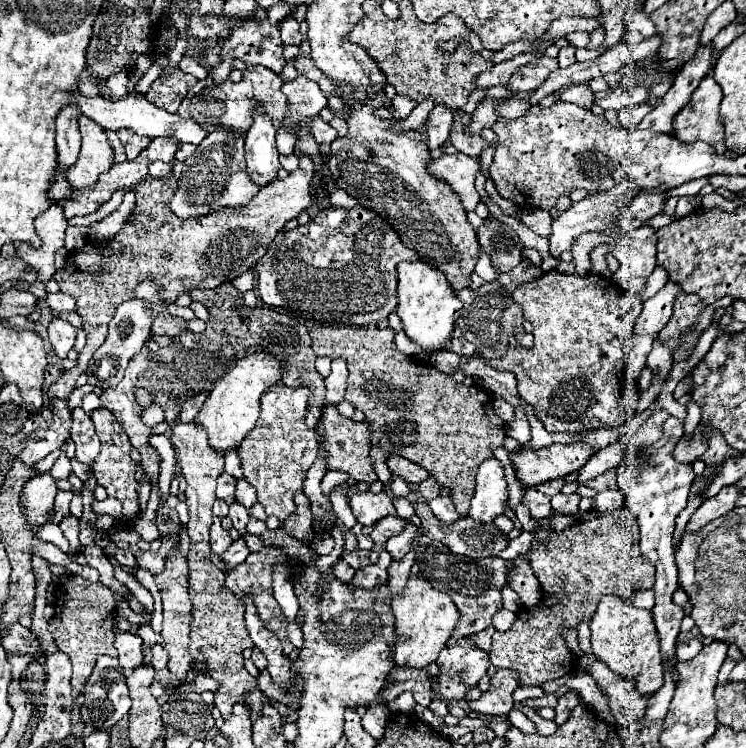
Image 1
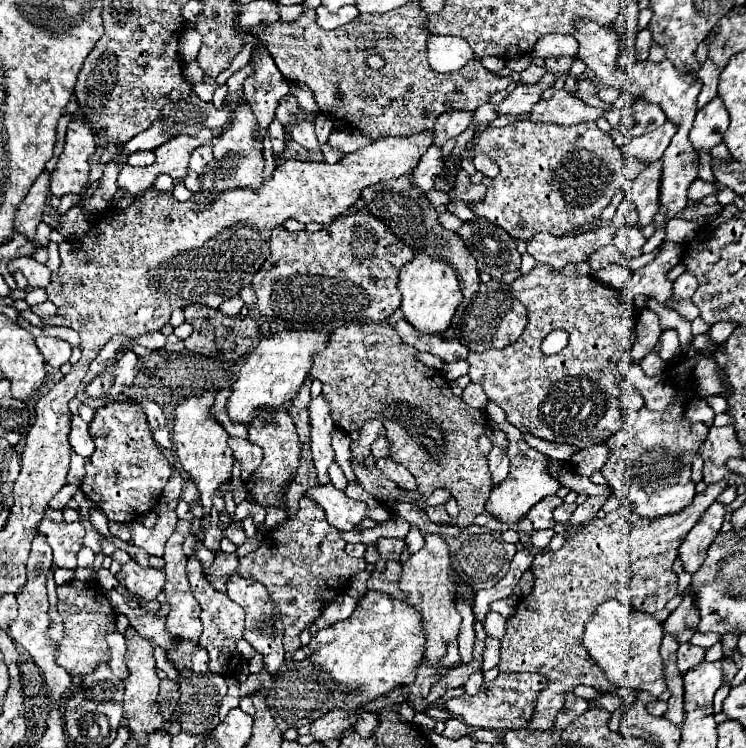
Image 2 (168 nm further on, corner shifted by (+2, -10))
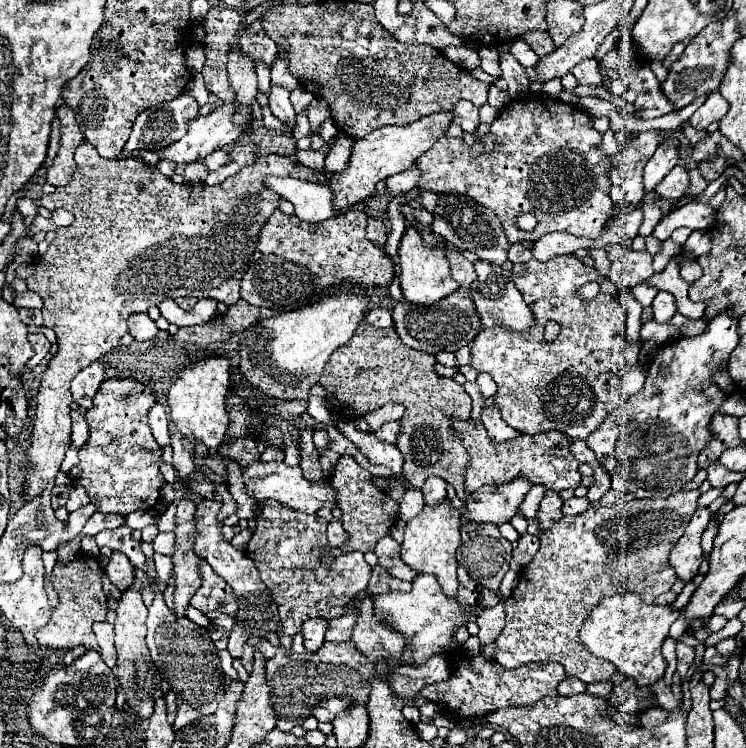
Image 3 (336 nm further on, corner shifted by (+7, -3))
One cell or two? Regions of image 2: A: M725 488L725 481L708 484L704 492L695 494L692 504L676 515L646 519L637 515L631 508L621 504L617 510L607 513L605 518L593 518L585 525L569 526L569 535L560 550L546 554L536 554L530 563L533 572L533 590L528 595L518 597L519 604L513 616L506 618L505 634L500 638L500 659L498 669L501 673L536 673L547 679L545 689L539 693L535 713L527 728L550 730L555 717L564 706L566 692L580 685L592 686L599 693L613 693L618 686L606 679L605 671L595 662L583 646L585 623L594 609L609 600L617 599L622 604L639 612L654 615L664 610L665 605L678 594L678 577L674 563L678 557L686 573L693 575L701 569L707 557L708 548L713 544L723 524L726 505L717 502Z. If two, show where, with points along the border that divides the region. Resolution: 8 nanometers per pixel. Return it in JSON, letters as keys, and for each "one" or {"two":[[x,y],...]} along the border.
{"A":{"two":[[716,501],[696,521],[682,540],[678,548],[678,556]]}}

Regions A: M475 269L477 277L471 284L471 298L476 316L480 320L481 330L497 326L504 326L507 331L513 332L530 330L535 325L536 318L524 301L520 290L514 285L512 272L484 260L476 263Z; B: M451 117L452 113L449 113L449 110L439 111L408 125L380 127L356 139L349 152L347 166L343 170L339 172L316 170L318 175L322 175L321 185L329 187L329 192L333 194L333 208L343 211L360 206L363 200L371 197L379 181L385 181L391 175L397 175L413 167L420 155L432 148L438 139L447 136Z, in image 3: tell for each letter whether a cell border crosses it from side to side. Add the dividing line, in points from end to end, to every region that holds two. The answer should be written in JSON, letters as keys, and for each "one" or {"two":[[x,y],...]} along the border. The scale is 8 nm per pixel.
{"A":"one","B":"one"}

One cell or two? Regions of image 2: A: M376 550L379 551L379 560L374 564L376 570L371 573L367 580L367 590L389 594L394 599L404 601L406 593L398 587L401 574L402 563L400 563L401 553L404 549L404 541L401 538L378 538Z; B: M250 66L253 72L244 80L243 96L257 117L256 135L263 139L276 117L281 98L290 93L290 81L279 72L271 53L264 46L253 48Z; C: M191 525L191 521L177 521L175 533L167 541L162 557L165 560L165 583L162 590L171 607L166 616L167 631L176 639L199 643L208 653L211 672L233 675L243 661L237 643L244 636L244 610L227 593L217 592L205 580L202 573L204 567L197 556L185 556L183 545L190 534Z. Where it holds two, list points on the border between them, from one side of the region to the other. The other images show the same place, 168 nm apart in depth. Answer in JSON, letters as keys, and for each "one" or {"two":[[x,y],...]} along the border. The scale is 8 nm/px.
{"A":{"two":[[399,561],[391,559],[383,570],[376,569]]},"B":"one","C":{"two":[[188,558],[185,568],[189,588],[200,606],[201,631],[198,642]]}}

